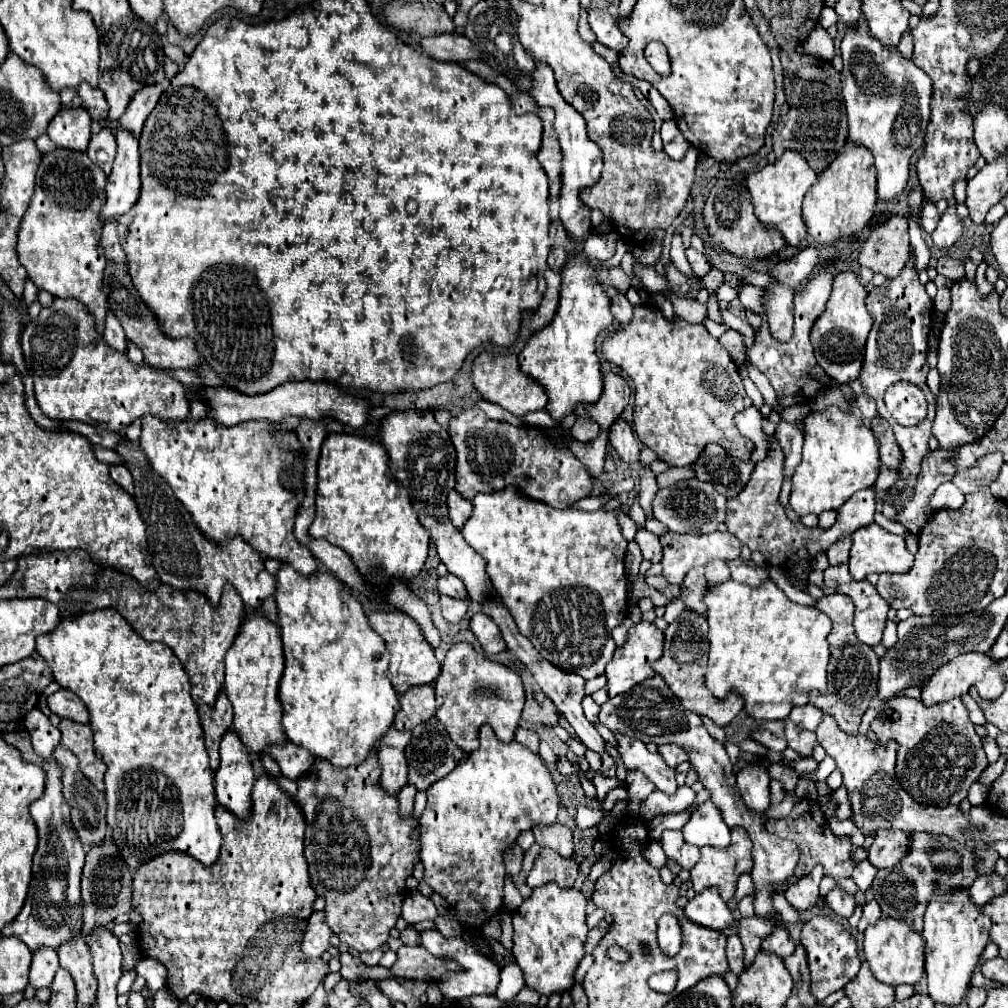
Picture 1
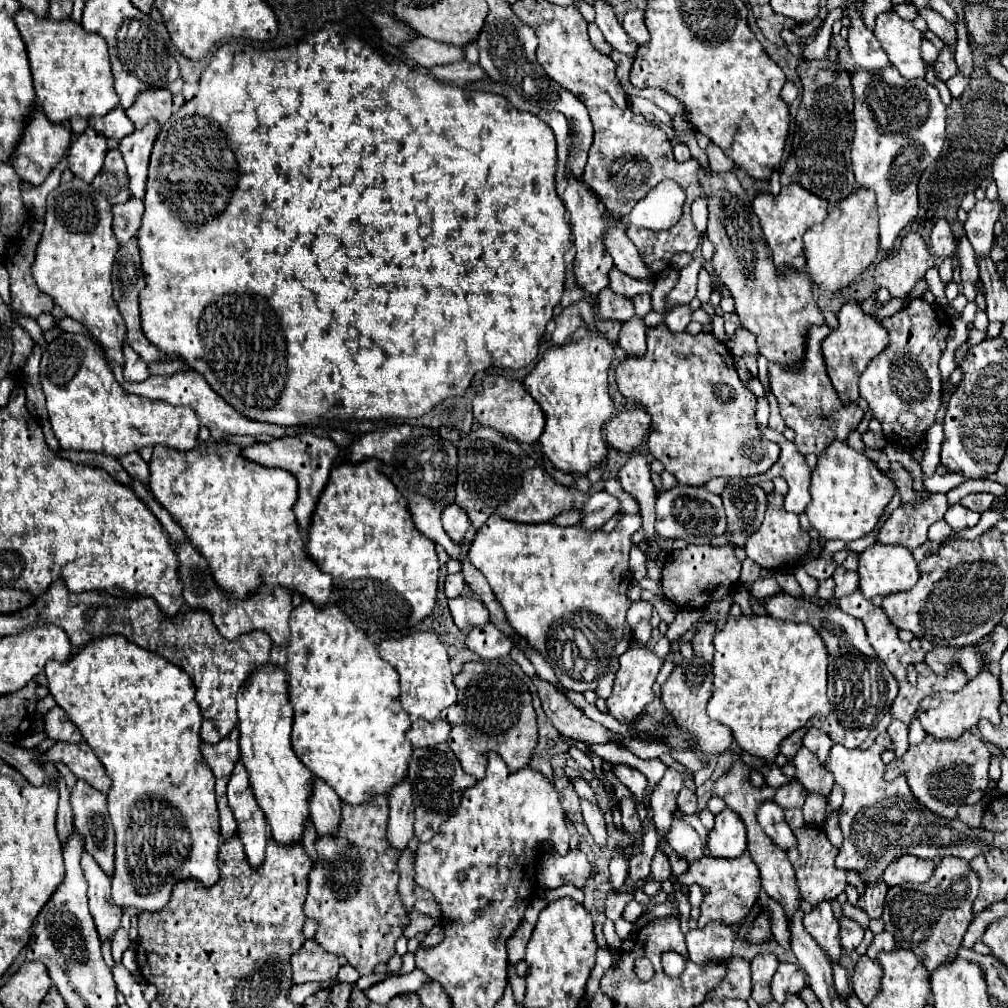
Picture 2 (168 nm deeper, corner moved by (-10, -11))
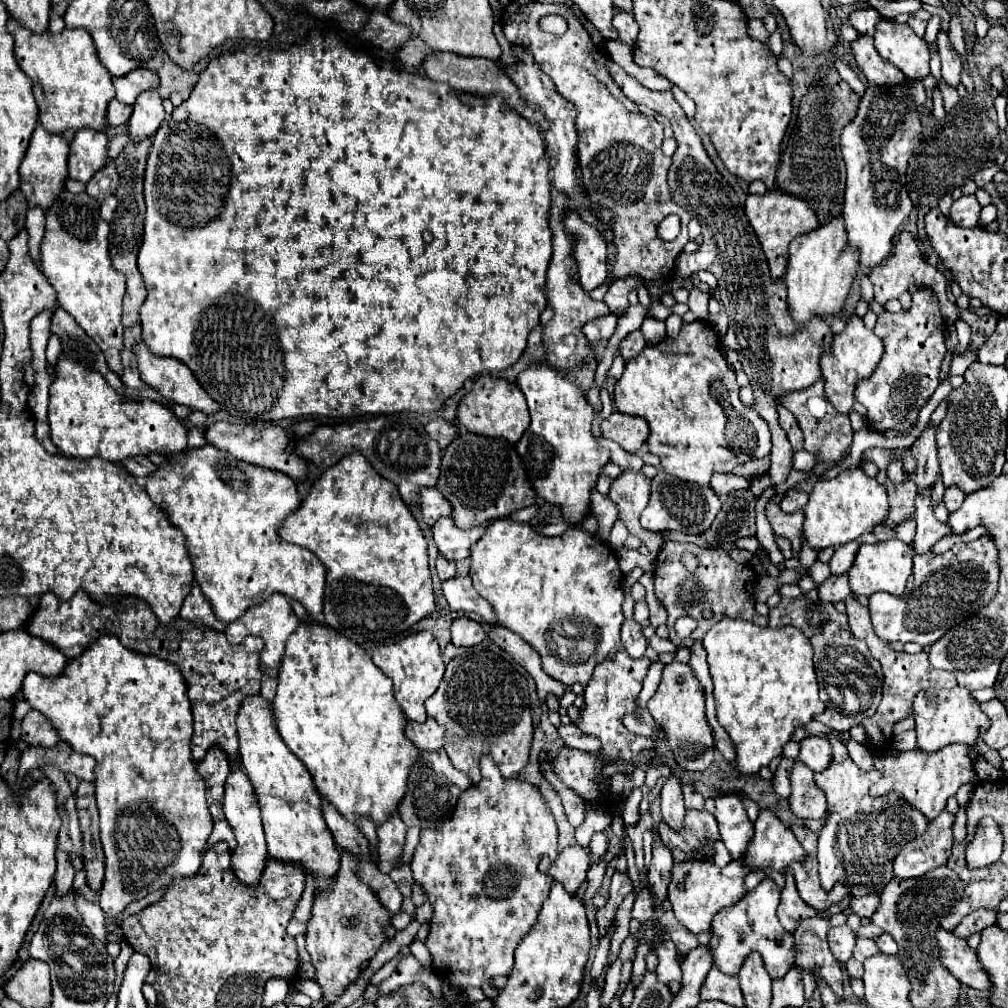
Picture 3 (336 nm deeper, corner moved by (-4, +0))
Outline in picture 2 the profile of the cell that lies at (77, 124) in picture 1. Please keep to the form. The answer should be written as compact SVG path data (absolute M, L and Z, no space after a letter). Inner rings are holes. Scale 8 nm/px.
M87 128L69 150L69 170L79 176L83 182L93 182L93 178L101 172L103 160L107 154L107 140L93 128Z

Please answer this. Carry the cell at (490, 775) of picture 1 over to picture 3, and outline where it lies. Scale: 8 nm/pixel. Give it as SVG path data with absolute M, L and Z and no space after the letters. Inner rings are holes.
M487 755L481 757L479 767L481 781L461 793L451 819L443 827L421 831L421 841L411 861L413 879L423 885L435 909L425 941L433 957L431 967L441 981L459 991L483 987L483 983L489 983L497 975L507 975L513 969L513 951L529 927L533 927L553 885L553 879L539 873L537 865L543 855L557 855L557 823L539 787L519 777L503 777Z

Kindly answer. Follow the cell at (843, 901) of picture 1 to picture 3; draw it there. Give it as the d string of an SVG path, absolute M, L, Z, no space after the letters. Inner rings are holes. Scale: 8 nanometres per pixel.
M845 923L841 927L831 927L829 929L829 947L833 951L833 955L837 957L837 961L841 965L845 965L853 953L853 947L855 947L855 933L853 929Z

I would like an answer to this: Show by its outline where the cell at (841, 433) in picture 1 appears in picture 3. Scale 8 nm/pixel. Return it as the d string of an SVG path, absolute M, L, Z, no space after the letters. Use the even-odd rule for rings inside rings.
M853 465L835 479L817 481L809 495L809 503L803 507L803 513L803 531L813 549L821 551L825 547L839 547L861 537L863 533L871 533L877 523L887 519L887 489L875 477L867 477L859 465Z

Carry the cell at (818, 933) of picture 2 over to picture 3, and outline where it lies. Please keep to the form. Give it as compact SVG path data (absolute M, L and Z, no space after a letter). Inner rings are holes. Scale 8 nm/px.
M823 915L803 919L793 931L795 947L797 947L797 965L807 969L809 973L821 975L837 995L843 995L841 987L841 965L833 957L827 945L827 931L831 929L829 919Z

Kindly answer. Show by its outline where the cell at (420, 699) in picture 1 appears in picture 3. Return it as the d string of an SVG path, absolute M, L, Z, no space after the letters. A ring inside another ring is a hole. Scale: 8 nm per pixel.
M427 717L427 721L423 721L423 723L407 721L407 727L405 727L405 737L409 741L413 741L415 747L427 749L427 751L441 749L443 735L445 735L445 727L439 725L433 717Z

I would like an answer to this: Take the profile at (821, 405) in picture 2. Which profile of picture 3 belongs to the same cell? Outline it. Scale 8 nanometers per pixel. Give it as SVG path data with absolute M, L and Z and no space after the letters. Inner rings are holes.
M819 379L817 383L813 383L811 387L803 389L803 391L783 393L779 401L785 409L789 409L795 415L795 419L797 419L801 431L803 431L803 437L805 437L805 445L803 445L805 451L821 457L823 463L835 463L835 461L841 459L841 455L851 445L853 429L851 429L851 423L849 423L849 415L837 413L835 407L825 399L823 379Z

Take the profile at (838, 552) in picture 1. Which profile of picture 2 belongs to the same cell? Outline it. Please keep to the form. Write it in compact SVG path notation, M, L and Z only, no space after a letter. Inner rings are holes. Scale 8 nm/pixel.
M837 566L835 574L833 574L833 580L835 580L835 590L833 590L833 598L839 600L847 594L853 594L857 590L857 572L851 572L851 570L845 570L841 566Z

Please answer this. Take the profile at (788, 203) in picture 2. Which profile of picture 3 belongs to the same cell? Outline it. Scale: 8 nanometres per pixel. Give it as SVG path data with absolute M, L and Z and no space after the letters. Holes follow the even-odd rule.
M781 189L767 191L765 195L747 195L745 213L749 217L749 223L751 223L757 239L761 241L761 247L763 247L765 257L769 261L769 269L771 269L773 279L783 277L783 273L787 269L789 243L797 235L809 233L819 225L817 215L813 211L809 211L809 205L803 199L797 199L795 195L789 195L789 193L781 191Z

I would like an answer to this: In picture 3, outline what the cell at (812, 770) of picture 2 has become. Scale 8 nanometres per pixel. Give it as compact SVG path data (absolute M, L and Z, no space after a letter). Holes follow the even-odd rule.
M799 759L791 771L791 785L793 785L793 793L789 797L791 811L801 819L807 817L821 819L827 809L825 793L817 787L813 771L809 771L809 767L805 767L805 763L801 763Z

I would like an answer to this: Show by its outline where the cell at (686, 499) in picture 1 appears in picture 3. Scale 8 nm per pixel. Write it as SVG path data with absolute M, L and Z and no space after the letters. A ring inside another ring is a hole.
M659 469L659 473L651 479L651 499L641 515L641 525L651 531L681 531L681 533L705 533L717 511L721 509L721 501L717 493L711 487L703 487L697 483L685 483L665 471Z

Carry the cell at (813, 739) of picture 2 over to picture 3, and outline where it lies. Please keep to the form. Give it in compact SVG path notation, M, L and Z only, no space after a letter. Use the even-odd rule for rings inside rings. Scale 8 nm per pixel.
M811 735L805 737L799 749L799 759L811 769L811 771L823 771L831 763L831 747L825 735Z

